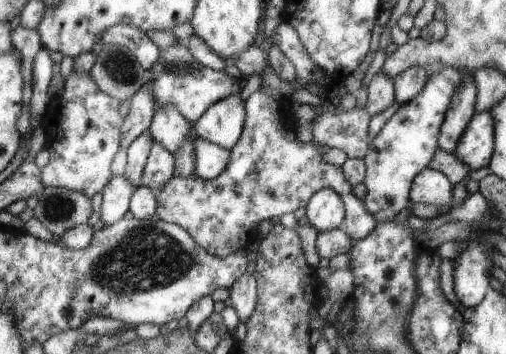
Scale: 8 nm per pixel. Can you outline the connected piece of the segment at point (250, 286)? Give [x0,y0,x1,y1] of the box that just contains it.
[230,272,259,323]

